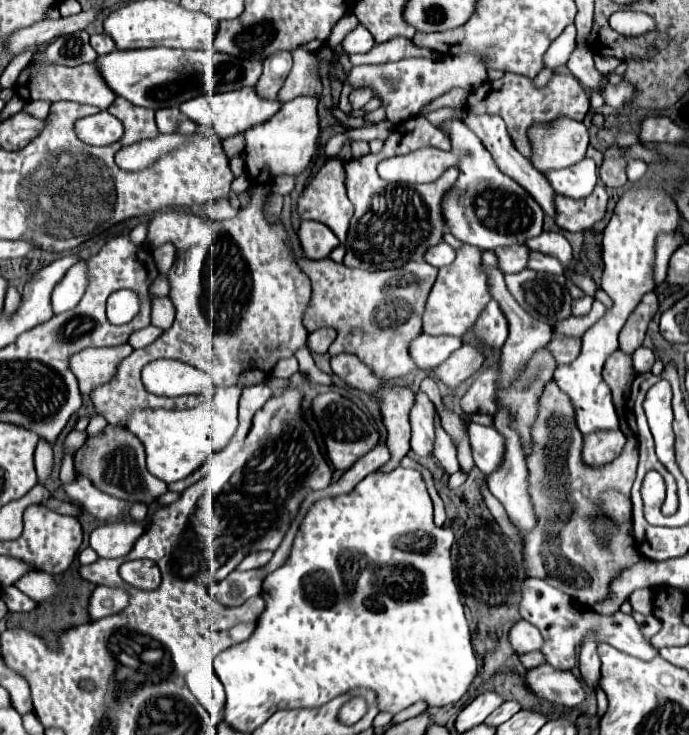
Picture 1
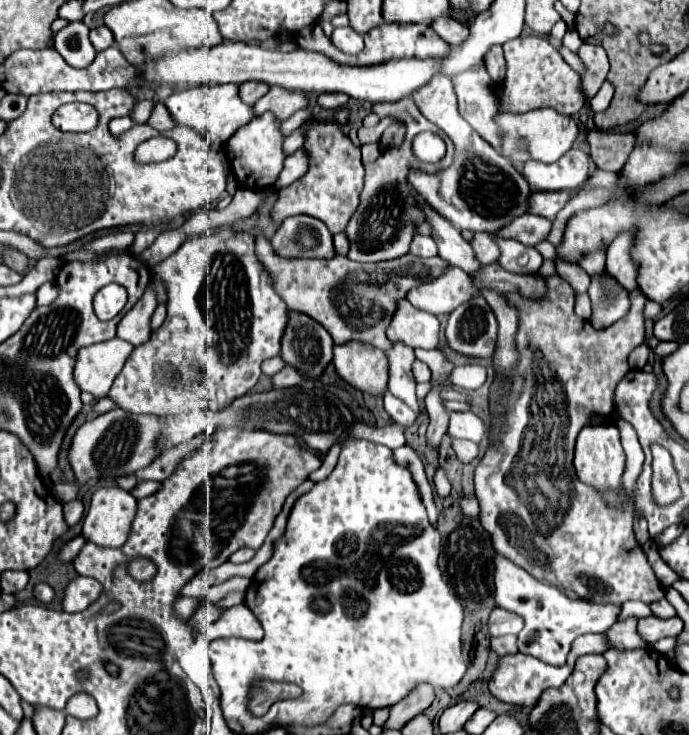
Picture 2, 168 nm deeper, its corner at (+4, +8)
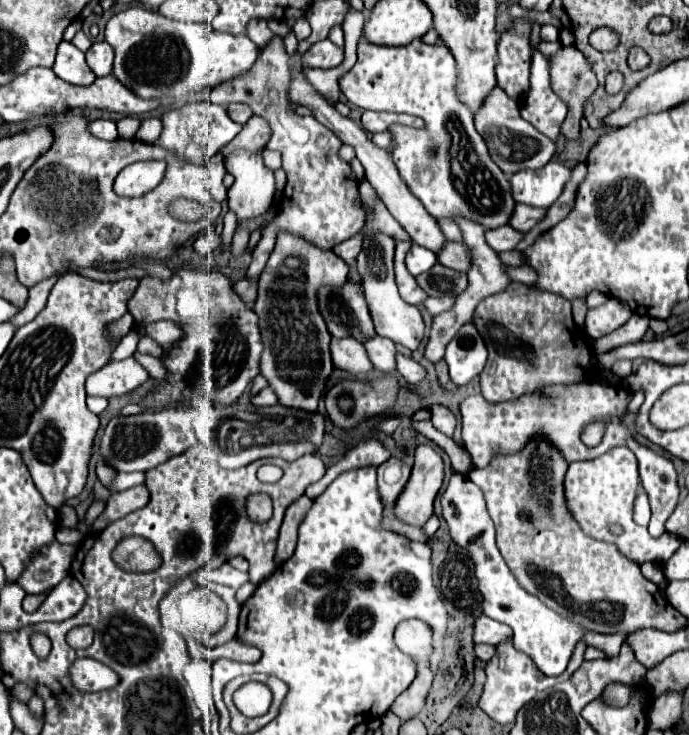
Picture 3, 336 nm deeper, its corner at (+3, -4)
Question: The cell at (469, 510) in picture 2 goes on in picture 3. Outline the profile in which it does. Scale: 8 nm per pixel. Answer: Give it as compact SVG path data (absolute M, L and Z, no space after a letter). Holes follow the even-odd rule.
M459 472L451 474L447 490L441 494L441 506L443 506L443 518L447 520L451 540L467 552L469 560L473 562L475 578L479 592L483 596L481 608L483 614L507 624L515 634L515 648L521 652L527 652L539 670L547 676L559 676L575 648L577 642L583 640L585 628L579 628L577 624L571 624L571 620L559 616L557 612L551 612L551 608L543 606L543 602L535 596L531 596L527 590L521 588L521 584L511 576L511 570L507 568L505 560L501 558L497 546L495 546L495 528L489 520L483 492L465 476Z

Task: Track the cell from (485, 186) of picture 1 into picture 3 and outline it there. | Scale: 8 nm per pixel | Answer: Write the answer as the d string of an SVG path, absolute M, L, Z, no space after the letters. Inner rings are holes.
M365 38L359 40L357 46L357 62L355 66L339 80L341 92L347 96L347 100L359 108L367 110L385 110L385 112L403 112L403 114L415 114L421 116L425 122L425 128L419 130L401 130L401 136L393 136L395 148L391 152L393 162L411 190L415 198L421 200L421 204L427 208L427 212L435 218L453 218L457 212L463 218L475 220L483 224L485 230L505 226L511 218L511 212L515 208L515 200L511 198L511 186L507 184L505 174L499 170L499 166L491 160L485 140L477 134L473 126L473 112L459 100L457 84L459 74L455 66L455 58L451 56L449 48L443 44L423 44L421 40L413 40L407 46L377 46L369 44ZM429 146L435 148L435 152L429 156Z

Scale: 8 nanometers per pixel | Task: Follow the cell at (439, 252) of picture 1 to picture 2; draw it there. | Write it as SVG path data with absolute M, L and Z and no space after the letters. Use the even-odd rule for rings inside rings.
M416 234L416 236L414 236L414 240L412 240L412 246L410 246L410 254L420 256L420 258L438 256L438 246L436 246L436 242L434 242L434 238L432 238L432 236Z

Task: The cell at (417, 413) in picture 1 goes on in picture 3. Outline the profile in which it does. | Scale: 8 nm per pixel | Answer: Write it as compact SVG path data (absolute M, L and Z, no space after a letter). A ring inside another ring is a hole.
M371 336L365 344L365 350L367 350L367 356L371 360L371 364L381 370L383 374L387 372L393 372L395 370L395 344L387 338L381 338L381 336Z

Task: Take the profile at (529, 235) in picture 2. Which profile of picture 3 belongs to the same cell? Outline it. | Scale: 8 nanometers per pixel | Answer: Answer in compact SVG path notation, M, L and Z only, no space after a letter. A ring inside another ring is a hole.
M505 224L503 228L493 228L485 232L485 240L487 244L495 250L495 252L505 252L505 250L513 250L515 244L521 240L521 232L515 232L509 224Z

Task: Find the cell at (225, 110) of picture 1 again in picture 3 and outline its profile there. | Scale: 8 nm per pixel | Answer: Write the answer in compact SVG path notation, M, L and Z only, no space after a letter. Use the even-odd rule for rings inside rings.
M207 100L193 102L183 108L165 112L161 116L161 124L163 124L163 132L155 144L177 154L185 162L205 162L207 158L215 156L227 142L231 142L241 132L241 126L235 124L227 116L227 110L223 106L207 102Z

